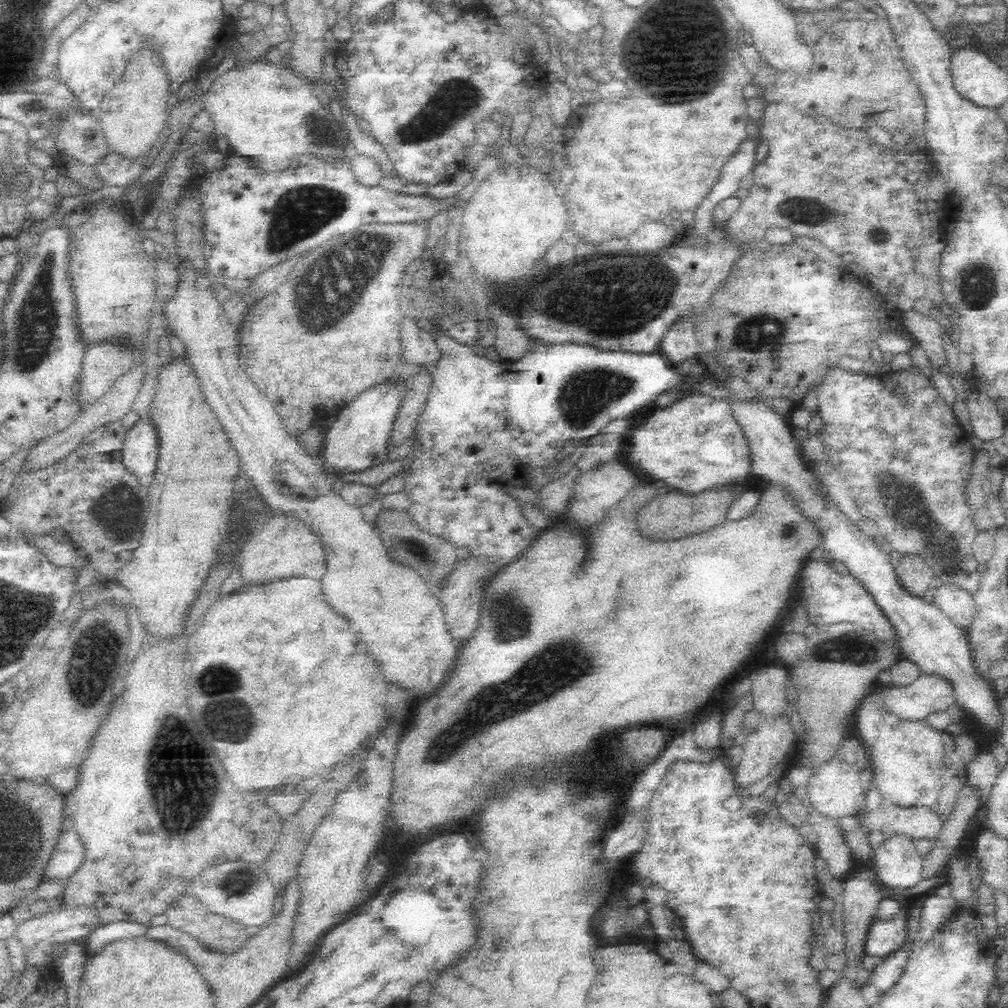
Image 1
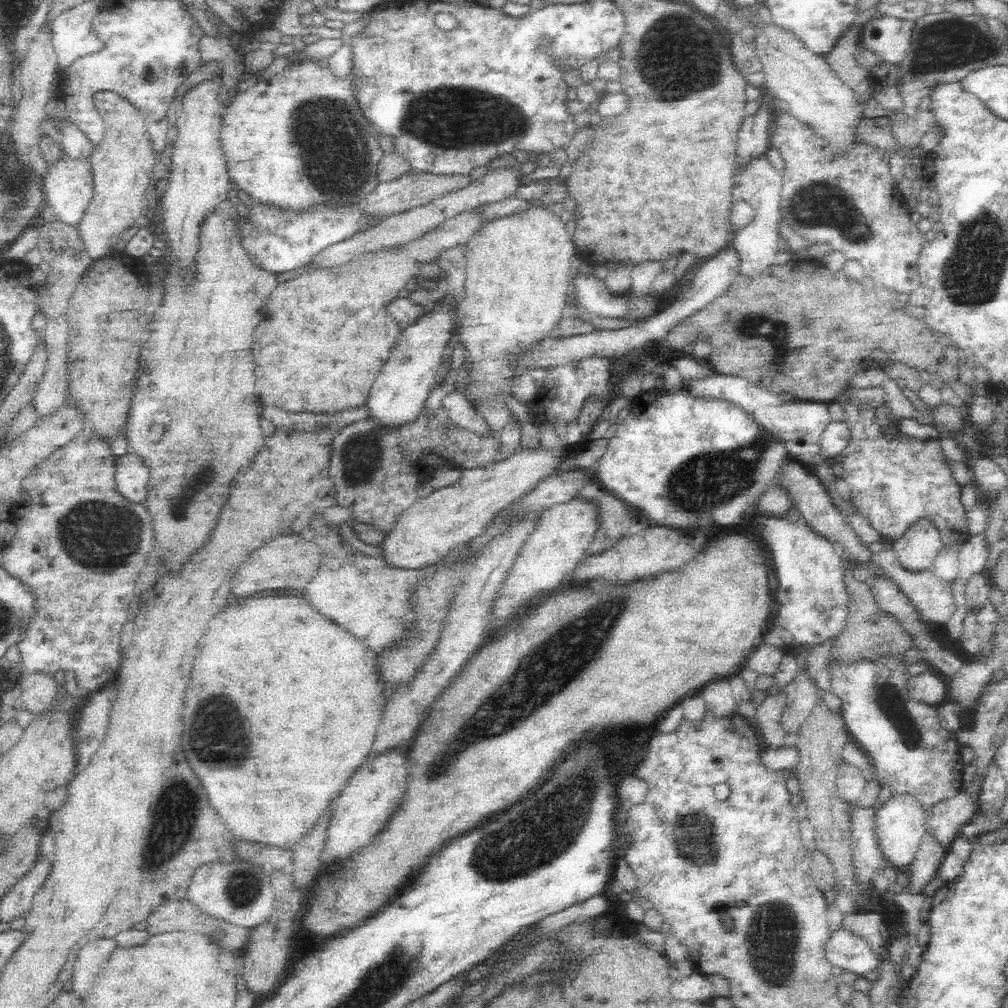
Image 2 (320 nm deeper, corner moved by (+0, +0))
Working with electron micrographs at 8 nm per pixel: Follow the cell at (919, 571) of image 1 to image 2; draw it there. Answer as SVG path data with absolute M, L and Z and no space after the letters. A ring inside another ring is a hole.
M928 521L914 523L897 541L892 541L892 551L898 563L908 572L928 571L943 549L934 525Z

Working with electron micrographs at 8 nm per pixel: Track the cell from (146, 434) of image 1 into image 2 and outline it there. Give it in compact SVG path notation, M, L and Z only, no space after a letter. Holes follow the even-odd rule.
M128 451L118 456L115 465L117 489L134 502L142 502L146 498L149 482L149 468L144 464L142 456L136 451Z

